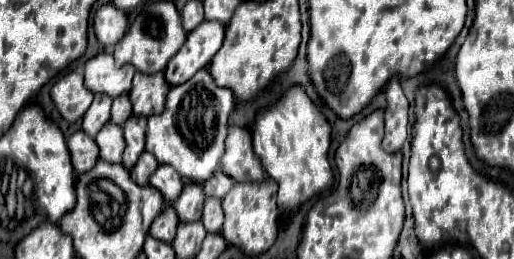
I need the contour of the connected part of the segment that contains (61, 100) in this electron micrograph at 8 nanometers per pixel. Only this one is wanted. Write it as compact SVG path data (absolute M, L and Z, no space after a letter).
M69 72L59 78L51 88L51 98L67 122L77 122L83 118L93 102L93 94L83 86L83 76L77 72Z

